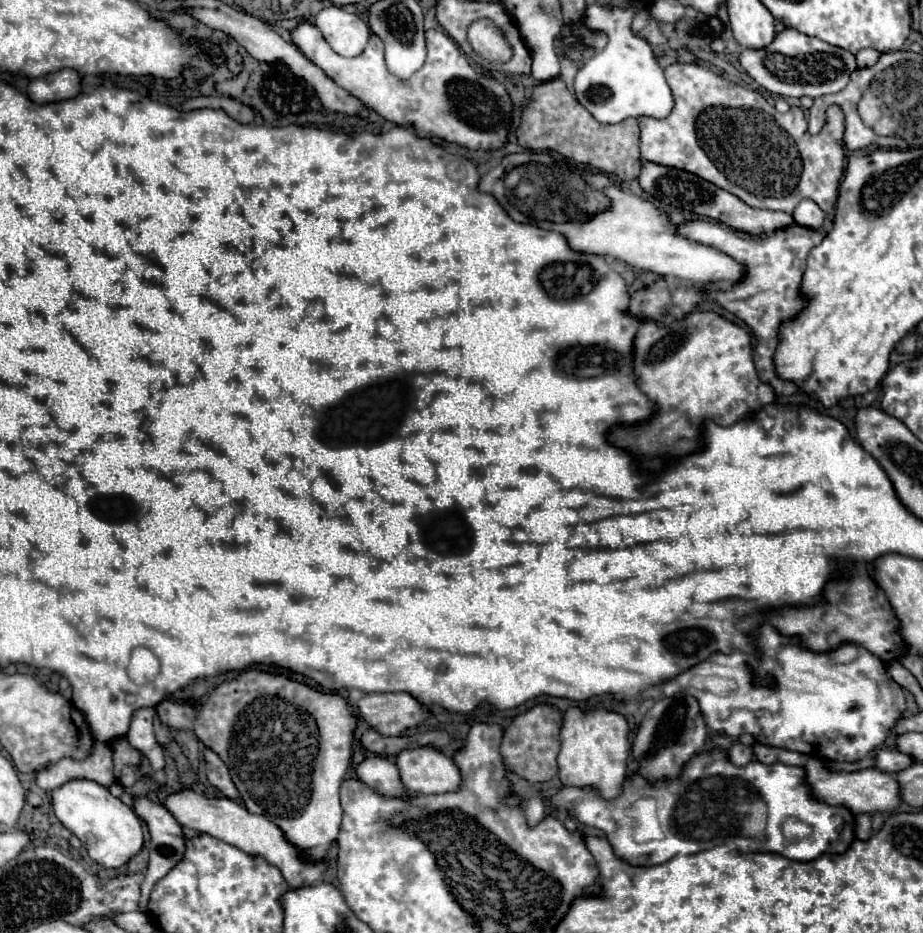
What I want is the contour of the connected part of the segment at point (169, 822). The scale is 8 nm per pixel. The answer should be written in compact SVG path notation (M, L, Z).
M112 783L108 789L110 789L110 793L112 793L114 797L118 797L122 803L126 803L128 807L132 807L134 813L136 813L140 819L144 819L144 823L148 825L148 831L150 831L150 865L148 865L148 871L146 871L146 879L144 879L144 883L142 883L142 895L140 895L140 903L138 903L138 911L146 911L146 909L144 909L144 903L148 903L148 897L150 897L150 891L152 891L154 883L156 883L158 879L162 879L162 877L178 863L178 859L182 859L182 851L184 851L186 839L184 839L184 835L182 835L180 823L164 809L164 805L154 803L154 801L150 801L148 797L130 795L120 783Z

